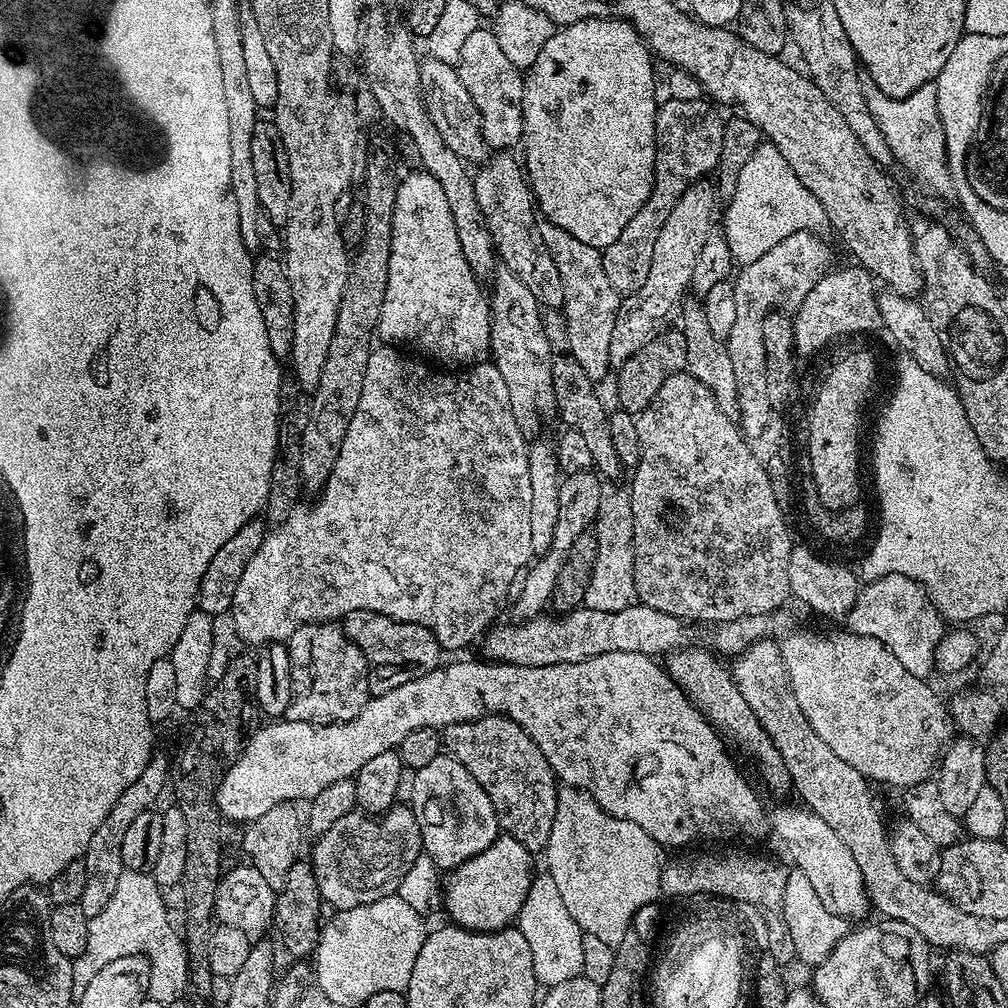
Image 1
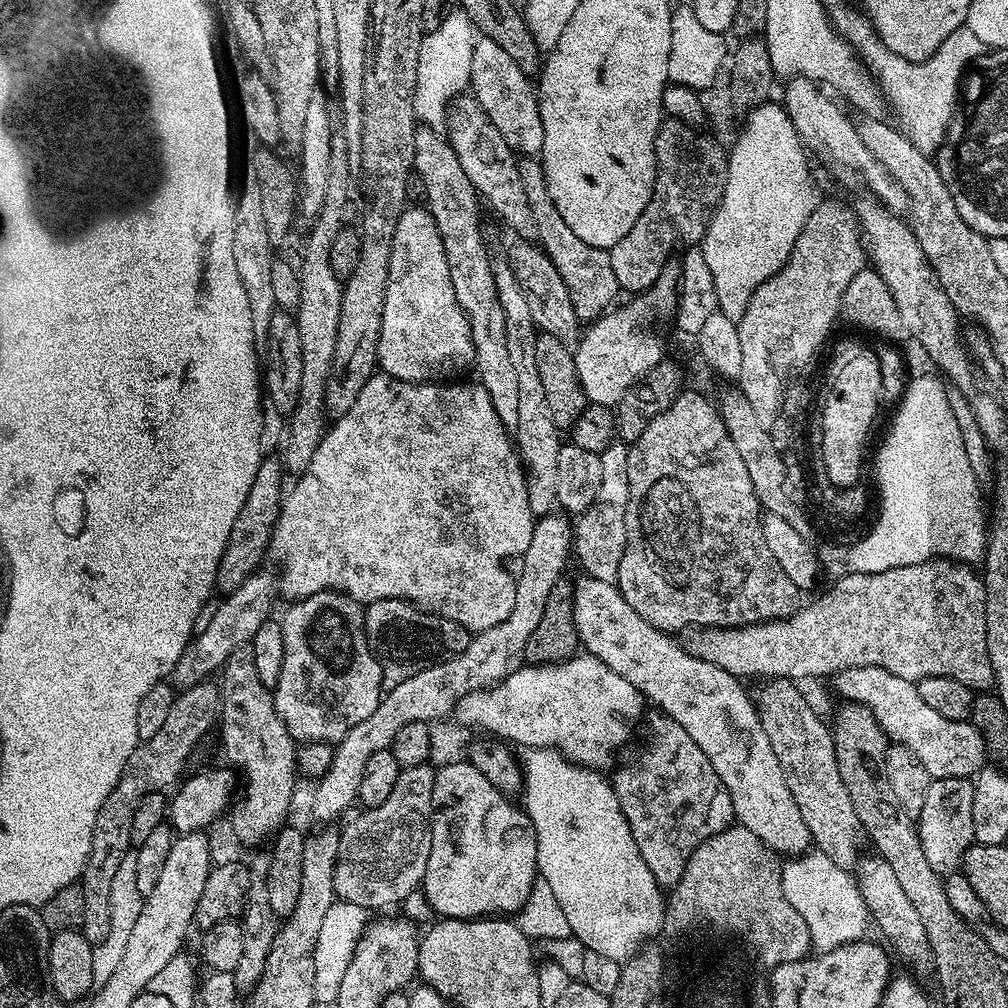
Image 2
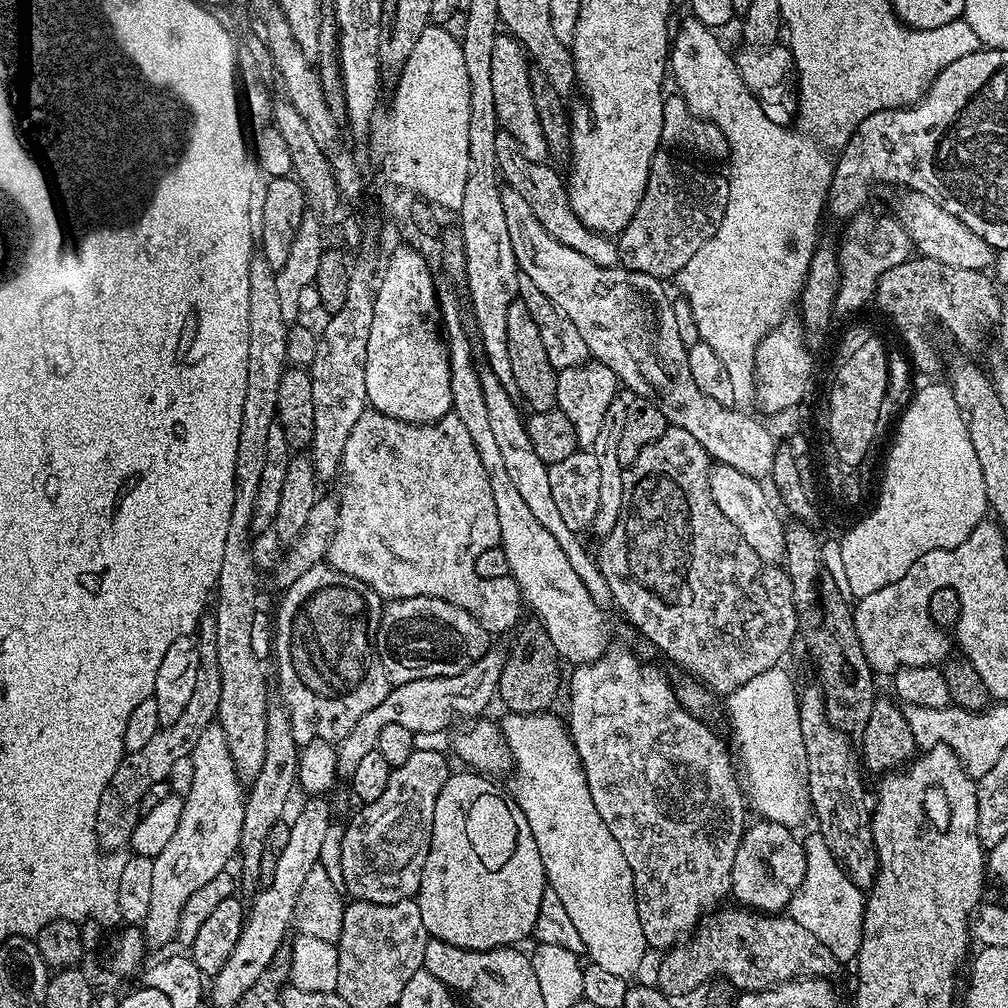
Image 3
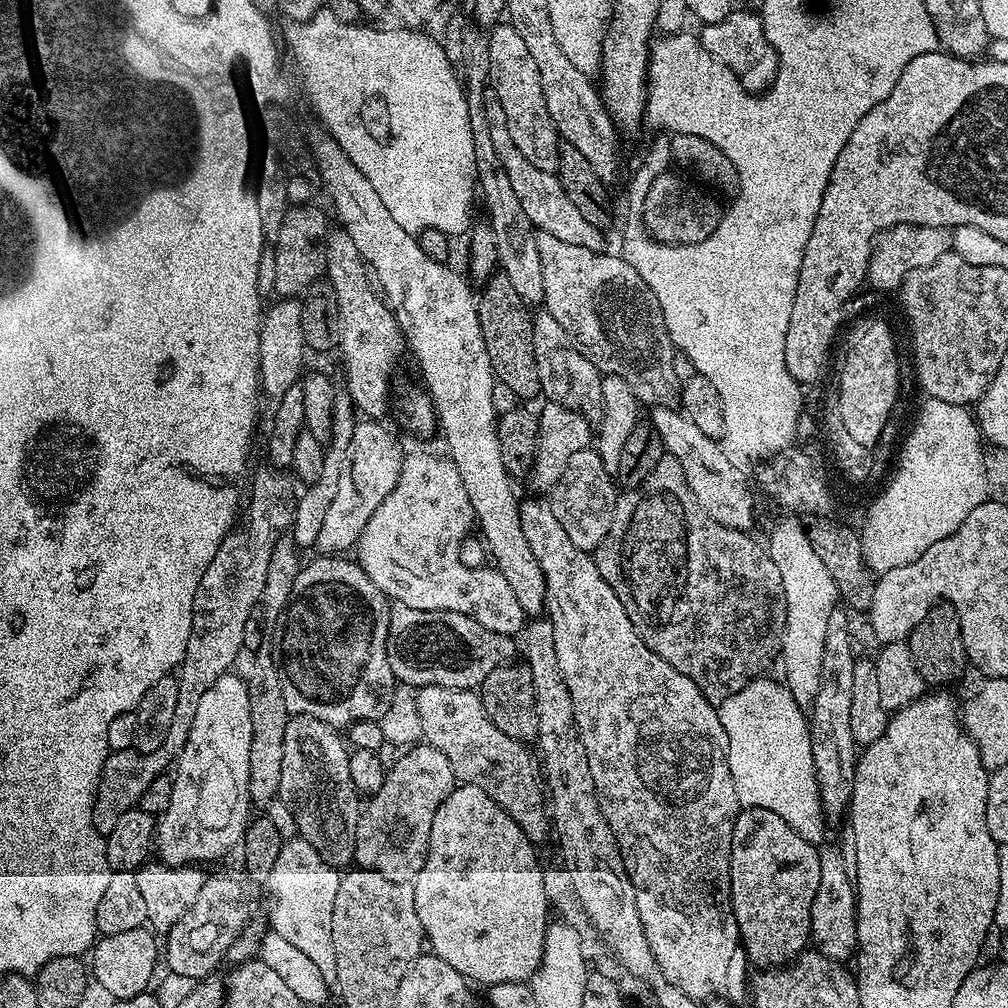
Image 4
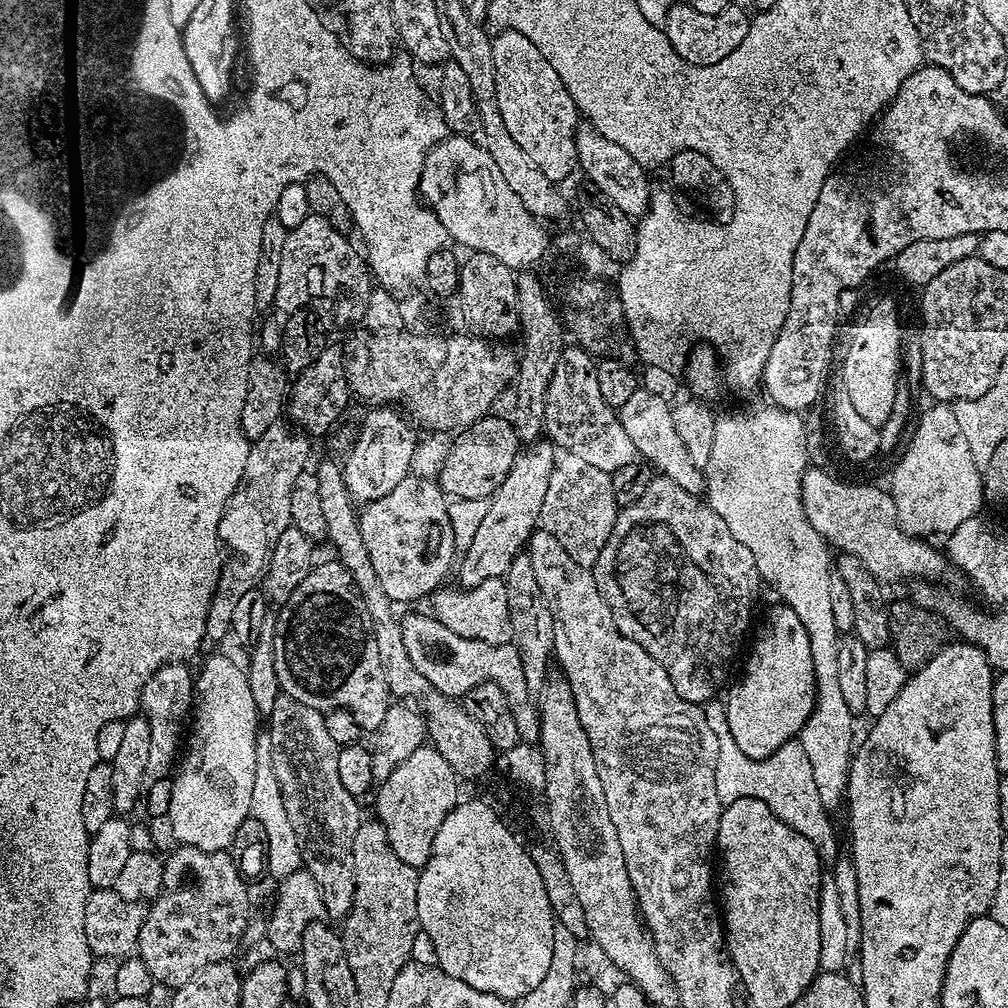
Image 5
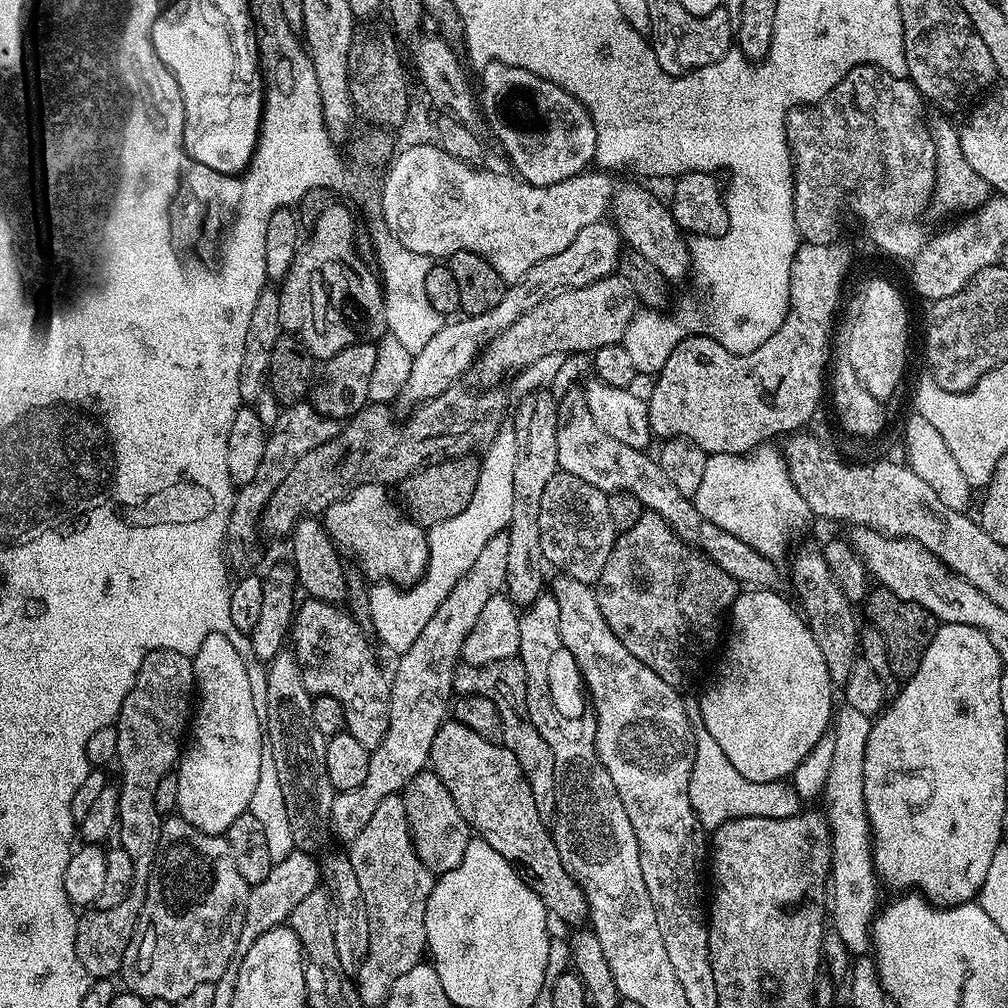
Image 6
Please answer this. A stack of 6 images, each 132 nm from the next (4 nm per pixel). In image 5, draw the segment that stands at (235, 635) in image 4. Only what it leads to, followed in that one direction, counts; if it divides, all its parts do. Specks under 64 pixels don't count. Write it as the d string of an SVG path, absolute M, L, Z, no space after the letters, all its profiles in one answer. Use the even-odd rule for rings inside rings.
M277 422L266 429L266 434L251 441L246 470L242 470L242 478L218 522L220 543L227 551L228 548L232 551L232 557L229 560L227 557L223 565L216 583L216 592L210 602L206 622L209 641L216 640L224 631L229 631L238 598L261 583L274 554L274 546L278 546L278 534L282 534L282 530L291 525L290 490L294 490L294 482L298 482L298 474L309 467L308 444L309 437L288 422Z

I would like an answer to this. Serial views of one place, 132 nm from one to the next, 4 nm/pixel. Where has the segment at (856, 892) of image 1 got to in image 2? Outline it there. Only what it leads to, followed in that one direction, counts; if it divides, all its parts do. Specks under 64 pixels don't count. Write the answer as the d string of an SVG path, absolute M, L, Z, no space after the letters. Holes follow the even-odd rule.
M580 574L572 588L572 613L574 626L583 651L589 656L606 662L614 674L622 674L626 682L633 684L645 701L657 704L663 715L670 717L694 742L698 742L702 754L710 758L710 766L722 778L726 790L730 794L732 815L738 821L739 827L758 834L762 842L777 854L795 858L810 848L810 837L802 810L798 802L794 802L794 794L790 794L790 786L786 786L786 774L778 762L778 754L774 754L774 746L770 746L770 738L766 738L766 730L762 730L762 722L757 705L748 697L743 688L741 677L722 670L722 666L714 666L714 662L702 662L688 652L667 632L661 632L650 622L646 622L636 613L634 606L622 598L620 589L615 584L607 584L598 578Z

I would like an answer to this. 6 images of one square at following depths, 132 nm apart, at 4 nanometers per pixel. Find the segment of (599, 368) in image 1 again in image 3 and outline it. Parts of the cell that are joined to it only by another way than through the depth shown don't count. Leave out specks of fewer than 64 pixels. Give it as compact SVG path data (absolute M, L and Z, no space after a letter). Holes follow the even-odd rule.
M497 131L494 138L494 154L496 155L496 166L503 183L509 188L518 190L522 199L530 206L534 218L542 222L542 230L550 234L562 246L570 246L570 250L578 250L578 254L590 258L594 266L606 266L614 268L619 265L620 255L616 249L616 240L611 235L595 232L587 228L582 220L574 214L574 210L568 201L568 190L566 180L551 168L551 163L530 162L526 154L518 146L514 137L506 131Z

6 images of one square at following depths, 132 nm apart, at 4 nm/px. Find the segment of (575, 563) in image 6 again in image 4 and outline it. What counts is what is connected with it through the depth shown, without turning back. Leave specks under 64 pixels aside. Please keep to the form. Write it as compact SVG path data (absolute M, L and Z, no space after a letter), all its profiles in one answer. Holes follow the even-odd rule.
M589 446L574 454L567 462L562 478L549 493L548 501L554 518L562 524L562 530L569 535L570 542L590 554L609 533L617 495L618 488L612 474L606 470L601 456Z

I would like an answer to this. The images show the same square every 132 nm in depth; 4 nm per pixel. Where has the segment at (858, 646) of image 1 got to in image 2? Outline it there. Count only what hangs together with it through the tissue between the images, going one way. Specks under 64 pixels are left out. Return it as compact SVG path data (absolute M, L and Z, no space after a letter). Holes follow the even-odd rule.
M878 667L847 668L835 673L835 680L839 699L868 708L885 737L892 744L906 746L917 762L926 766L932 780L972 778L985 767L986 753L980 731L968 720L942 718L942 714L922 702L913 681Z

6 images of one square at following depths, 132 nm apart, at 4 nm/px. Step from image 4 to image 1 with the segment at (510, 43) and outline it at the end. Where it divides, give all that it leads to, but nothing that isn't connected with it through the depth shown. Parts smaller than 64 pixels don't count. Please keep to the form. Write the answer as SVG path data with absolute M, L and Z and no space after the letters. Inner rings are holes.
M481 26L466 38L462 46L462 54L458 65L460 81L466 90L470 90L470 98L474 98L474 106L478 106L478 114L482 122L484 140L492 150L512 150L521 143L524 134L524 76L521 69L506 58L504 48L498 46L498 38L491 27Z

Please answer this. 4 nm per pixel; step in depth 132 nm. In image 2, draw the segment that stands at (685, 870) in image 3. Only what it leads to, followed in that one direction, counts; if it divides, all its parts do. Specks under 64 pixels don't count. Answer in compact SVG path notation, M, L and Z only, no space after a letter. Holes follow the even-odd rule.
M663 714L653 718L648 728L648 741L618 764L615 765L616 773L610 776L610 783L622 806L622 814L626 814L630 834L634 834L634 842L638 842L638 854L642 854L642 862L650 866L650 874L654 874L661 889L671 889L678 878L682 878L682 870L686 870L692 851L711 836L733 827L730 794L714 766L710 766L710 758L702 754L698 742L694 742L678 722Z

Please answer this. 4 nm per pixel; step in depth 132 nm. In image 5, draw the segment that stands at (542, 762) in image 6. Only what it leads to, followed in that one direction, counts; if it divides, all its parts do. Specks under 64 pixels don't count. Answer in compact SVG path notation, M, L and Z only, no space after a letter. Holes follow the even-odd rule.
M412 612L409 616L399 617L402 630L402 643L406 645L406 654L414 662L414 670L426 678L444 696L463 698L482 682L495 682L502 686L506 698L512 707L512 716L516 719L520 739L525 744L536 744L540 739L540 718L534 693L526 686L526 673L522 670L522 654L515 643L491 644L474 638L462 638L454 634L435 615L424 612Z

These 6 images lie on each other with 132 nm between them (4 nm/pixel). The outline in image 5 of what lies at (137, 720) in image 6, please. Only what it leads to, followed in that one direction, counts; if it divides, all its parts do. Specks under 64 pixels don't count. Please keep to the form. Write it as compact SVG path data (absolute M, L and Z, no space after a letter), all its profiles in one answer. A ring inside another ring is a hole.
M184 662L162 665L158 670L154 670L154 674L150 674L140 695L142 715L148 719L150 726L150 758L146 762L145 781L165 779L177 763L178 753L182 748L182 737L186 732L186 721L194 708L194 672L193 669L191 672L188 666ZM184 719L186 719L185 724ZM180 735L182 735L181 740ZM176 751L178 751L177 756ZM172 763L174 763L173 768Z

